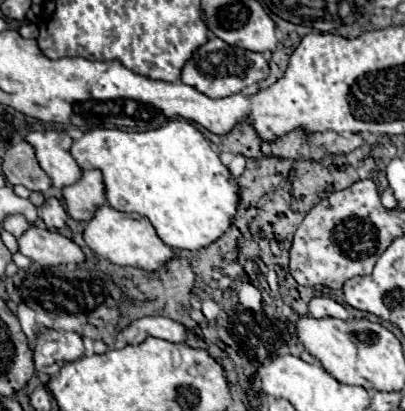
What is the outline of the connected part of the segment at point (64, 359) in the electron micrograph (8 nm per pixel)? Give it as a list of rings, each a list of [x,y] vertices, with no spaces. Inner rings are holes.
[[[42,329],[34,343],[34,365],[38,373],[56,375],[68,361],[84,355],[82,335],[60,329]]]

